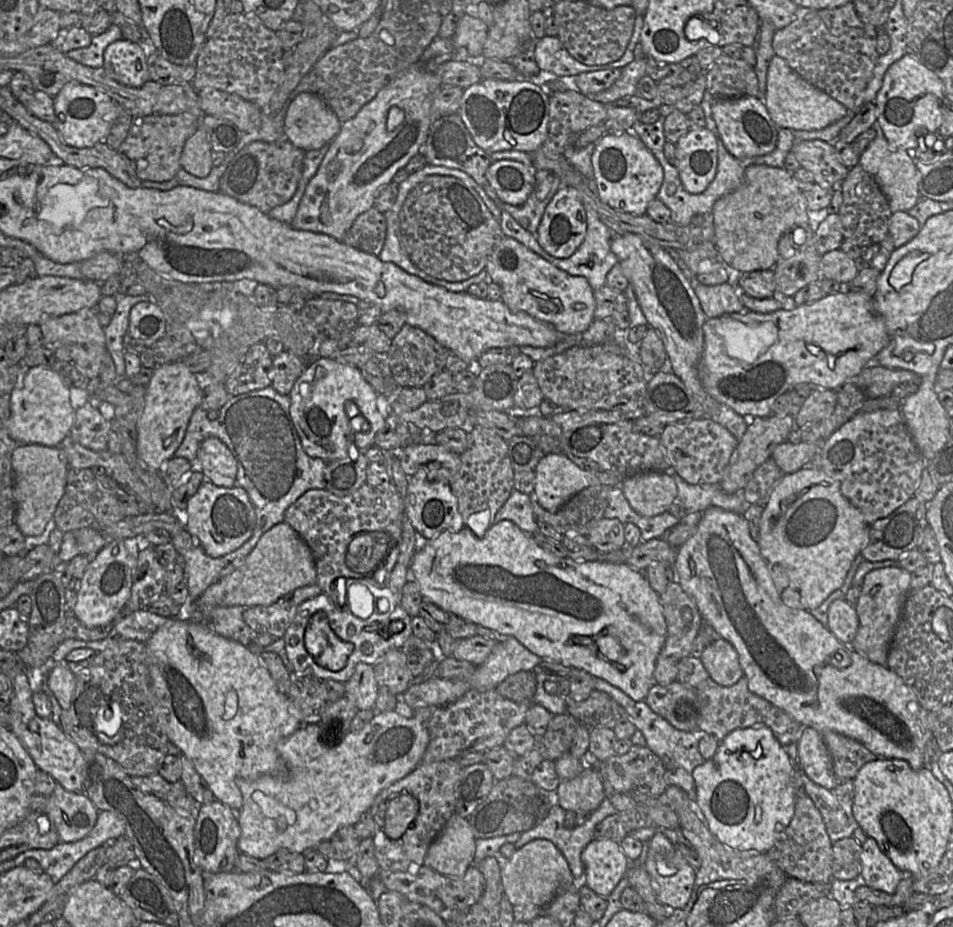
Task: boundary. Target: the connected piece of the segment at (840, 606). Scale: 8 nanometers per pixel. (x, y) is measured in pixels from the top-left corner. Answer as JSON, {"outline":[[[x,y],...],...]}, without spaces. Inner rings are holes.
{"outline":[[[845,599],[834,600],[828,608],[828,629],[842,642],[849,643],[852,647],[852,641],[859,626],[859,619],[856,609],[853,605],[849,604]]]}

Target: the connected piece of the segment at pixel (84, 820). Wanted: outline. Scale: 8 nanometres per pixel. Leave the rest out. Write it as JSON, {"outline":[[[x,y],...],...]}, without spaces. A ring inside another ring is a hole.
{"outline":[[[56,782],[43,812],[46,815],[38,818],[40,830],[48,831],[53,821],[61,842],[75,842],[93,829],[100,811],[84,792],[70,792]]]}

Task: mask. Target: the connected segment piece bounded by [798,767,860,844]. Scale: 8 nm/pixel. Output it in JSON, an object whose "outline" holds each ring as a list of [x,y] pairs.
{"outline":[[[800,767],[798,771],[807,795],[823,818],[832,844],[852,836],[855,829],[860,827],[852,812],[853,798],[849,795],[836,795],[810,780]]]}

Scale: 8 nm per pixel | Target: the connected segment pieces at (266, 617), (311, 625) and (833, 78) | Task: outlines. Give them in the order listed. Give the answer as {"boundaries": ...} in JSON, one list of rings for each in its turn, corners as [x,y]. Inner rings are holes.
{"boundaries":[[[[317,583],[300,587],[273,604],[245,608],[243,619],[257,633],[266,633],[275,638],[281,638],[293,621],[298,606],[321,593],[323,592]]],[[[324,611],[315,613],[305,628],[305,648],[315,662],[331,671],[340,671],[354,651],[354,644],[341,640],[329,625]]],[[[849,2],[843,6],[832,8],[832,9],[811,9],[807,7],[798,6],[798,9],[795,12],[795,16],[792,22],[789,25],[785,26],[784,28],[776,30],[773,36],[772,45],[775,54],[786,60],[788,65],[799,76],[801,76],[803,79],[808,81],[816,88],[828,94],[833,99],[843,104],[848,110],[853,110],[853,109],[860,109],[860,107],[863,105],[864,91],[872,77],[874,67],[880,56],[876,50],[877,38],[878,38],[878,34],[876,32],[876,27],[873,27],[872,25],[867,25],[864,22],[862,22],[862,20],[859,18],[855,10],[855,6],[853,2]]]]}

